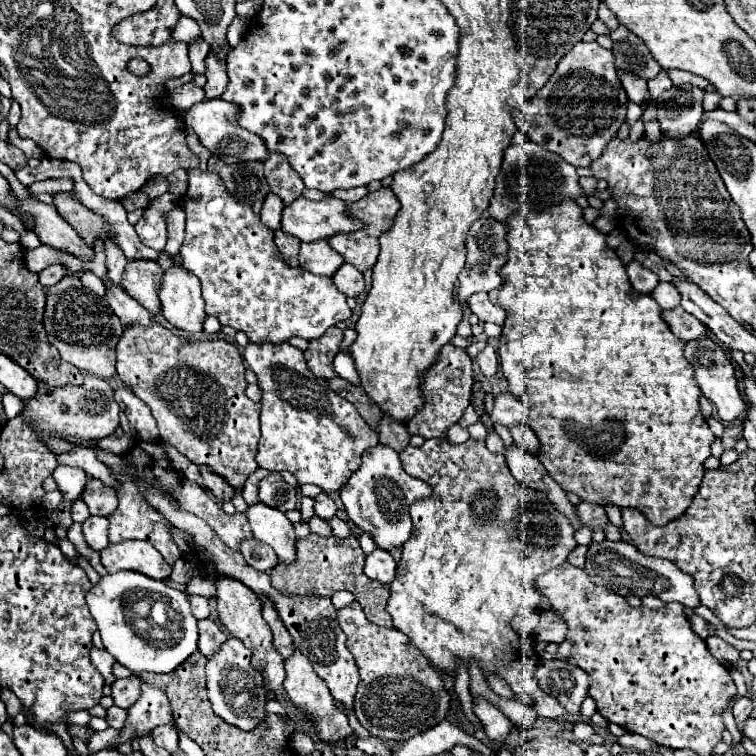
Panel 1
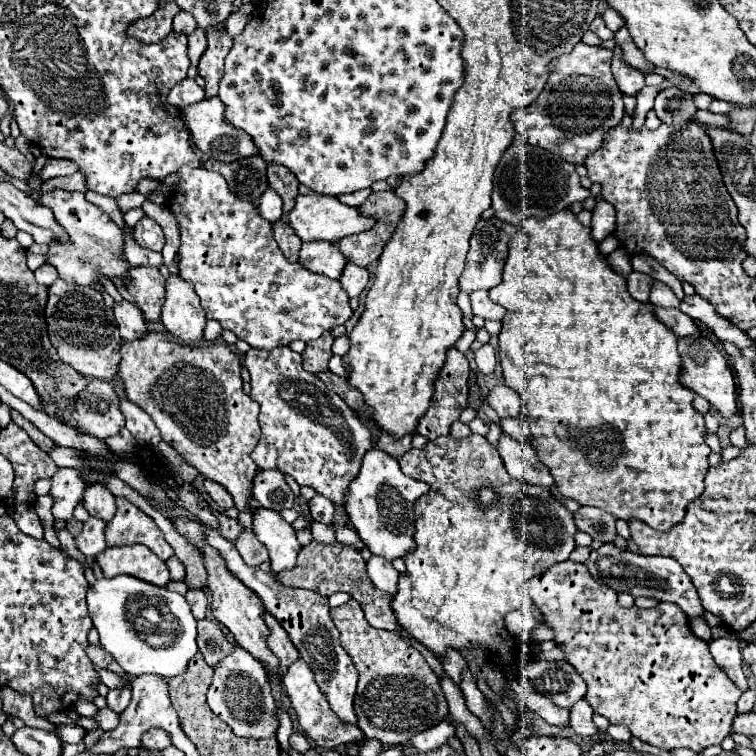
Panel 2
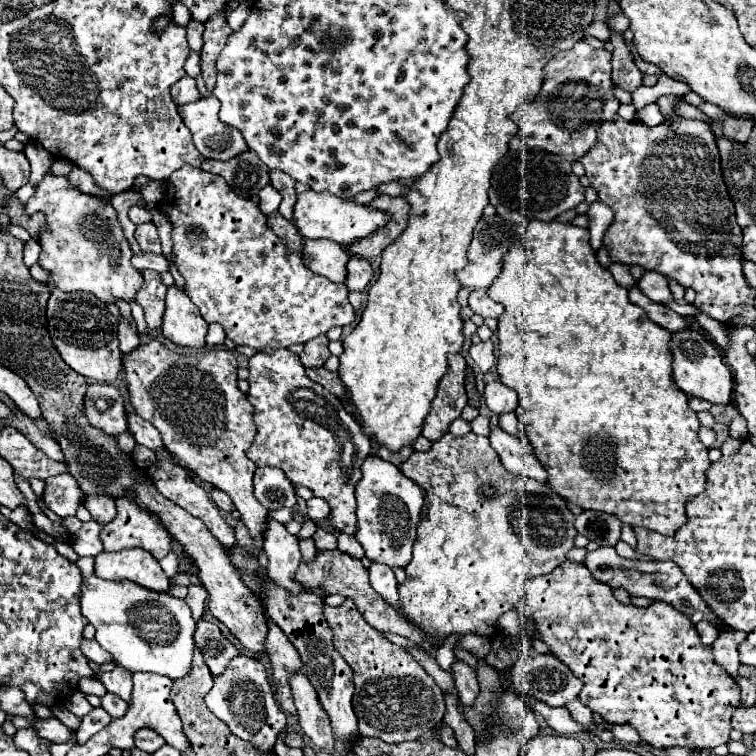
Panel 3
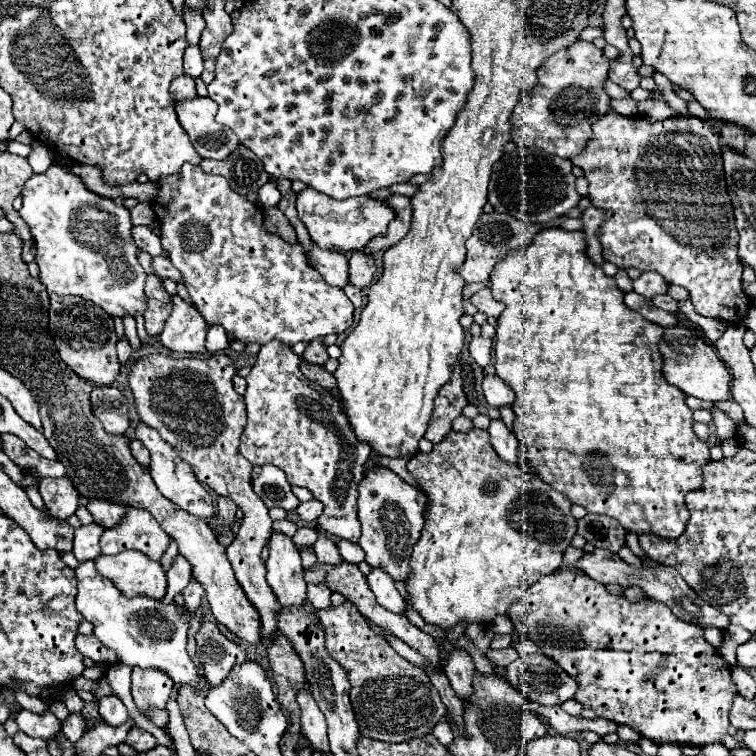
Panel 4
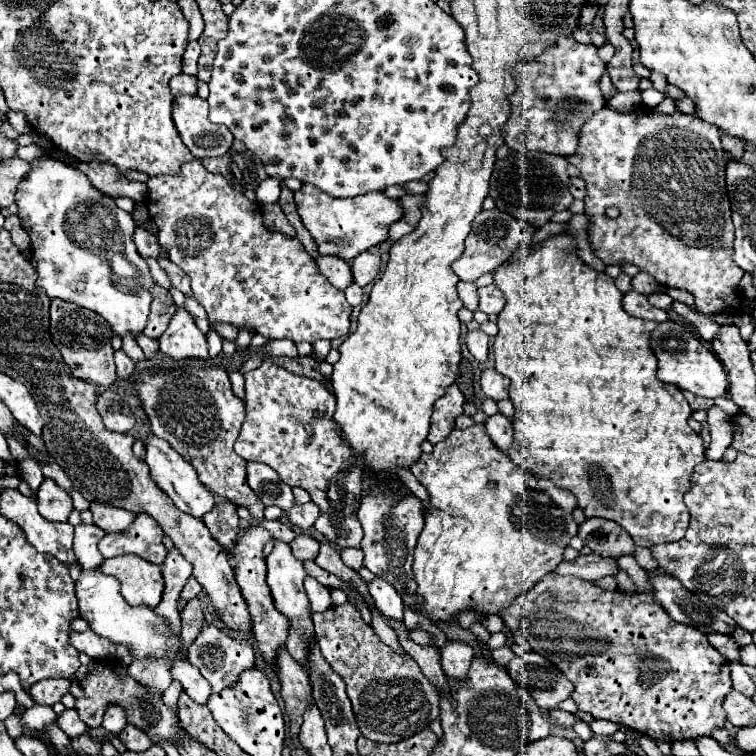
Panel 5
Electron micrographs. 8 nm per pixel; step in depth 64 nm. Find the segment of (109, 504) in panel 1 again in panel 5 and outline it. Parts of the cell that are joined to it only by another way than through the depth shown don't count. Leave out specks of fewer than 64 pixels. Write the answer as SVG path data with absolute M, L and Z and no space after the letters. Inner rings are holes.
M90 504L90 512L94 514L94 524L104 532L122 532L134 520L132 512L108 508L108 504Z

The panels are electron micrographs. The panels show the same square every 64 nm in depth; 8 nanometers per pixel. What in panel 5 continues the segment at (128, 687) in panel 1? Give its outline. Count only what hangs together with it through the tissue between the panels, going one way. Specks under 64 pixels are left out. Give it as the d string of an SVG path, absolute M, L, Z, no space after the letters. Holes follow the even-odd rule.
M110 704L104 712L104 722L102 726L110 732L122 732L122 728L126 726L126 716L124 716L124 708L120 708L118 704Z

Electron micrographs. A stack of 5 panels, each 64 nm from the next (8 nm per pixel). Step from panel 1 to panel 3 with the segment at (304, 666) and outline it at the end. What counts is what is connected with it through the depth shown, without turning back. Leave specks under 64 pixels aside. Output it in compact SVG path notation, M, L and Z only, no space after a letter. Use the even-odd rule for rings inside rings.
M302 670L294 672L290 676L290 688L292 688L292 698L294 698L294 704L298 710L298 720L300 720L302 732L312 740L314 746L332 752L334 744L336 744L336 736L332 732L328 714L324 712L308 676Z

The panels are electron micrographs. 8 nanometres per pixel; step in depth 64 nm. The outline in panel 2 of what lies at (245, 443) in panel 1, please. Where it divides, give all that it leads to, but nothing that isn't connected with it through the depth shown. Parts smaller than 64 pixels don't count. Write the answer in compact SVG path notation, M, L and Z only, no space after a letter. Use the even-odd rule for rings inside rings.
M144 332L140 340L132 340L128 344L122 342L120 356L118 376L124 380L126 396L150 414L162 434L162 440L172 444L204 478L222 484L234 496L234 506L238 510L248 508L250 484L258 470L250 454L260 438L260 406L242 390L244 380L240 376L240 356L230 346L218 342L212 346L182 346L166 332Z

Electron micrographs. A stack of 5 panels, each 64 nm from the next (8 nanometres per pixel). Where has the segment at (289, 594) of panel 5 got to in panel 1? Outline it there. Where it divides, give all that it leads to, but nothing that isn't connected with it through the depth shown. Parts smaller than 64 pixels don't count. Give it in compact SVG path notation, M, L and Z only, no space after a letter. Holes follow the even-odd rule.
M256 502L248 506L246 518L250 522L254 538L272 546L280 562L292 562L296 558L294 556L294 542L296 542L294 528L284 512L280 512L278 508L266 506L262 502Z

